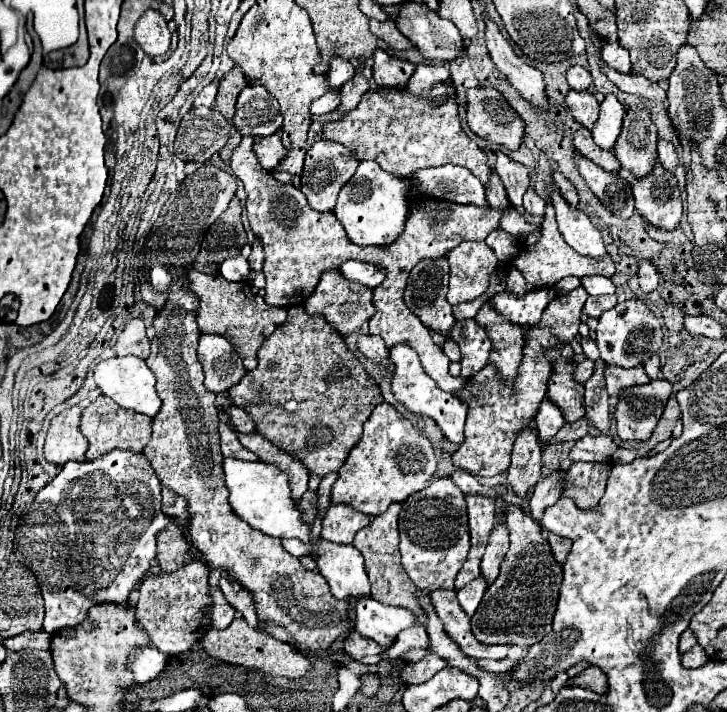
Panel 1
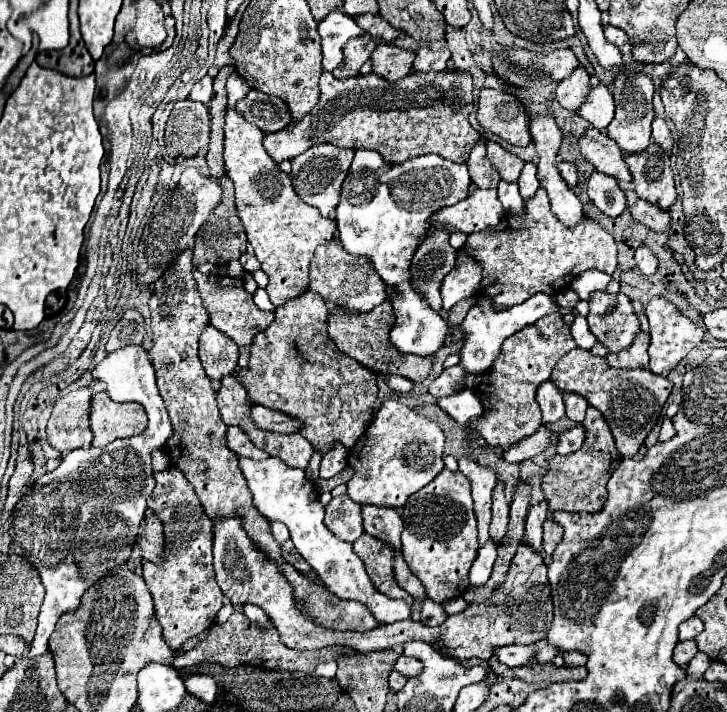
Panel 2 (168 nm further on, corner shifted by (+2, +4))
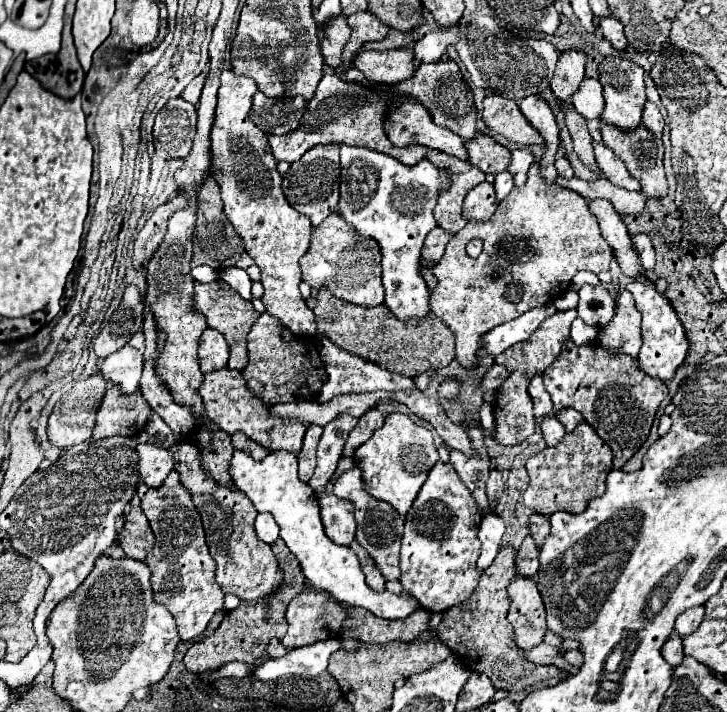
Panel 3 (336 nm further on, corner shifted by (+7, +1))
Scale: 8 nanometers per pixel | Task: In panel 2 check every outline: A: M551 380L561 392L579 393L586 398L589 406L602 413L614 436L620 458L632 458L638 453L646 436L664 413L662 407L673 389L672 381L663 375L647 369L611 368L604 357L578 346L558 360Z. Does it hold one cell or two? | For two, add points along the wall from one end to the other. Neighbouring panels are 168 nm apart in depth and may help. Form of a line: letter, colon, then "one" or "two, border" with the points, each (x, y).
A: one

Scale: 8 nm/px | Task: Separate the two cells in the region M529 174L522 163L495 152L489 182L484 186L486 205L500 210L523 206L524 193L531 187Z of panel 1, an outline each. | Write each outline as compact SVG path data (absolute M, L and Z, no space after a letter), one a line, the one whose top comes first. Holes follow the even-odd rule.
M495 152L494 163L492 169L496 171L502 180L507 197L511 206L523 206L523 196L526 190L531 187L529 171L525 165L513 161L504 152Z
M493 169L491 170L488 184L484 186L484 192L487 206L500 210L506 210L512 207L502 180Z

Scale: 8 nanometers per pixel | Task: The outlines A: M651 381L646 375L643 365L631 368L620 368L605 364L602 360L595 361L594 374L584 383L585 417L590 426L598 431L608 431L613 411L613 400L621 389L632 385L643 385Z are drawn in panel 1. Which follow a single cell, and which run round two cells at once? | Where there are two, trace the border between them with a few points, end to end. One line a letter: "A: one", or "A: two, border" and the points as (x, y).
A: two, border (605, 364), (603, 369), (604, 388), (613, 399)

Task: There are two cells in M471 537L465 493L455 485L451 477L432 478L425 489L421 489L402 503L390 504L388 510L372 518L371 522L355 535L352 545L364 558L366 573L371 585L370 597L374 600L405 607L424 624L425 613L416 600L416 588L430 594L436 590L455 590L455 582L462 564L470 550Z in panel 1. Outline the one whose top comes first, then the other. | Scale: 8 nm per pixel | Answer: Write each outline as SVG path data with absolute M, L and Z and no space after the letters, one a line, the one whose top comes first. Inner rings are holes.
M451 477L432 478L425 489L421 489L401 503L399 514L399 550L402 567L413 585L427 594L436 590L455 590L455 582L462 564L470 550L471 537L465 493L455 485Z
M401 503L390 504L388 510L372 518L371 522L355 535L352 545L364 558L366 573L368 573L371 585L370 597L386 605L405 607L414 613L420 624L424 624L425 613L415 597L417 587L413 585L401 563L399 550L399 514L401 511Z

